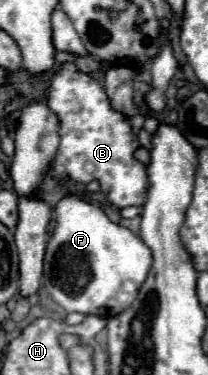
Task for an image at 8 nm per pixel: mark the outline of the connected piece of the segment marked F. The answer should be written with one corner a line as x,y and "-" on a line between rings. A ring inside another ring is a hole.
68,195
62,201
58,201
56,223
58,223
56,231
48,239
44,257
42,285
46,287
48,295
68,313
78,311
84,315
100,315
100,317
114,317
128,305
132,305
148,275
148,269
152,267
152,253
140,241
140,237
136,237
130,229
112,223
100,207
86,203
74,195

